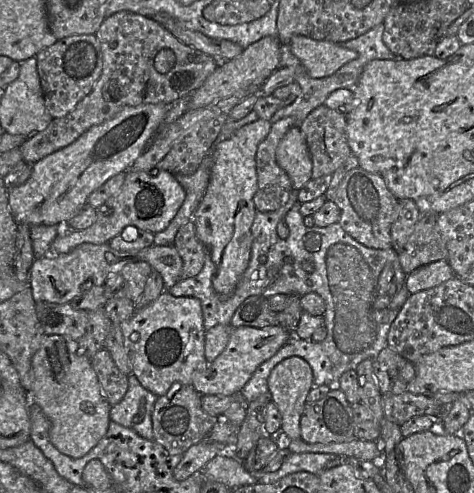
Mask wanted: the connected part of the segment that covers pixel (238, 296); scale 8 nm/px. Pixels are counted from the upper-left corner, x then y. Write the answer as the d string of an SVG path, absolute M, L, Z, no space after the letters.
M296 202L291 210L285 215L290 229L286 239L281 238L275 227L275 236L267 236L261 233L258 238L253 238L251 258L247 269L237 283L234 292L227 299L220 299L213 287L213 278L217 268L212 255L207 251L203 269L194 277L181 279L167 290L175 297L195 297L201 301L204 325L206 330L216 325L230 325L233 315L241 303L250 296L261 295L270 298L277 294L303 296L307 293L317 293L325 302L323 326L327 330L327 336L322 342L312 339L303 340L293 336L279 351L270 359L260 365L254 372L248 383L240 391L240 395L248 404L261 395L269 393L268 379L272 370L283 360L298 356L306 360L312 368L314 386L330 385L337 382L343 373L356 369L358 364L365 359L375 360L377 354L387 345L389 328L398 314L398 310L389 306L384 309L374 309L373 303L377 296L377 284L383 267L390 264L393 267L393 279L396 283L397 292L402 288L407 275L404 273L398 259L398 253L394 248L375 249L362 245L351 237L339 224L339 222L319 227L308 227L304 223L304 217L300 212L300 203Z

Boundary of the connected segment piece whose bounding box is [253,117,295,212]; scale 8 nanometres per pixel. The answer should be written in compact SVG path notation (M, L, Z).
M292 117L279 119L272 124L270 132L258 146L258 190L253 198L257 211L271 212L279 209L293 191L290 177L276 162L275 151L284 135L294 126L295 120Z

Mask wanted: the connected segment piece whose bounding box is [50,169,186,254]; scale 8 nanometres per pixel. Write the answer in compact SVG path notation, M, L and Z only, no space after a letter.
M130 169L121 190L98 209L98 219L95 223L83 230L70 230L64 226L51 244L50 251L52 254L65 254L83 243L109 243L127 226L135 226L139 231L150 231L154 234L161 232L173 220L185 198L184 188L171 172L166 170L144 172Z

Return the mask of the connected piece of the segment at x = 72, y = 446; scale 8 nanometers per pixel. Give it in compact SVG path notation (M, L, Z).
M67 335L45 336L32 360L34 383L31 402L39 405L50 422L50 439L62 453L72 457L85 456L106 434L109 423L108 403L91 360L79 352L79 343Z

